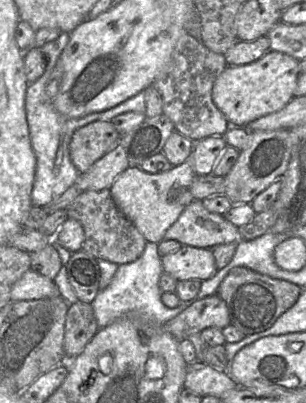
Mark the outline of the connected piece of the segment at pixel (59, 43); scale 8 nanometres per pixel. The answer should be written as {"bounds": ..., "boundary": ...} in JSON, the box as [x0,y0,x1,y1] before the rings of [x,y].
{"bounds":[25,32,146,207],"boundary":[[[62,32],[55,40],[40,47],[46,66],[44,73],[34,82],[29,83],[26,90],[25,110],[29,127],[32,149],[36,156],[36,173],[32,188],[31,200],[34,206],[43,207],[74,185],[79,176],[70,158],[69,145],[74,132],[95,121],[111,121],[114,117],[127,112],[146,111],[146,90],[127,99],[119,105],[100,112],[90,113],[80,118],[69,118],[59,113],[53,106],[52,99],[46,93],[46,86],[59,56],[69,41],[71,32]]]}

